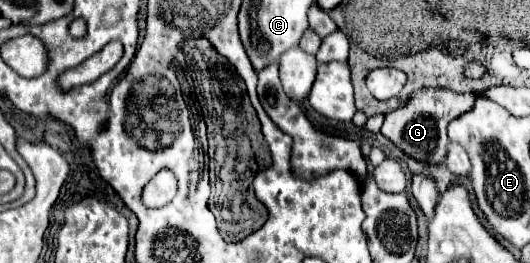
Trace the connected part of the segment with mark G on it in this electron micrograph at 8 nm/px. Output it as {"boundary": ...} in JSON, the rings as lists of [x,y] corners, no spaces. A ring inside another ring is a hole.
{"boundary":[[[419,89],[413,93],[409,103],[385,115],[381,133],[407,157],[413,157],[425,165],[439,165],[447,155],[447,125],[457,119],[457,115],[471,111],[473,103],[475,95],[471,93],[455,93],[451,89]]]}

